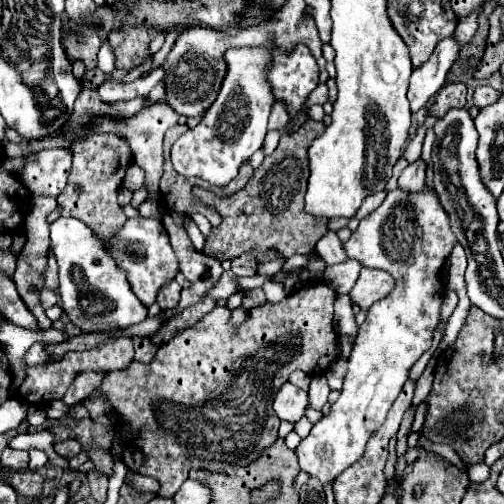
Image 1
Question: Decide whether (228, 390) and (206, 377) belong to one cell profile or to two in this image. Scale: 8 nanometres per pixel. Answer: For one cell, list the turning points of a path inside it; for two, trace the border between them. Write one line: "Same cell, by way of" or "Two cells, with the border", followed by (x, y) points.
Same cell, by way of (216, 384)

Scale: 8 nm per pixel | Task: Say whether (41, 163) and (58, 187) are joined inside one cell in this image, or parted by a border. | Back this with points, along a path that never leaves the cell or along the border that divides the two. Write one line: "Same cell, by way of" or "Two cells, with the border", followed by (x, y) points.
Same cell, by way of (48, 175)

